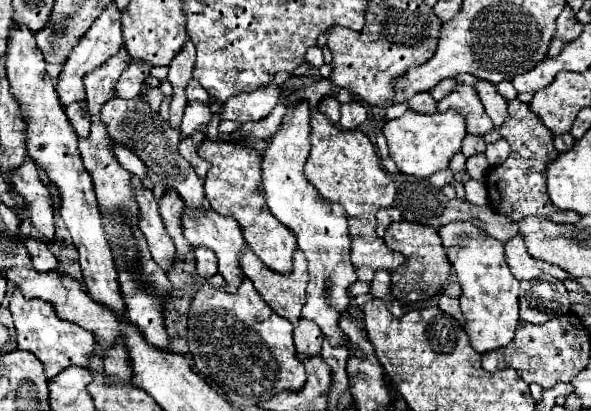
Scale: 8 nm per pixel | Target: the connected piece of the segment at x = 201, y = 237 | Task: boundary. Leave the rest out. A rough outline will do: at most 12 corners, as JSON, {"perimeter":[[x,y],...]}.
{"perimeter":[[184,210],[186,240],[214,250],[224,290],[244,280],[248,250],[234,218]]}

